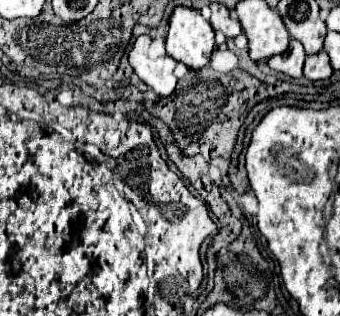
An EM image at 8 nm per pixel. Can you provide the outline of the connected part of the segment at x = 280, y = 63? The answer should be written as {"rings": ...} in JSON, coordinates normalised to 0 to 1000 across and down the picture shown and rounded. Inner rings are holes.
{"rings":[[[856,123],[856,142],[850,142],[844,168],[791,180],[791,187],[785,187],[785,206],[791,206],[803,225],[826,225],[826,231],[838,231],[838,237],[850,237],[850,244],[879,250],[879,244],[891,237],[891,193],[897,193],[891,142],[885,142],[874,123]]]}

